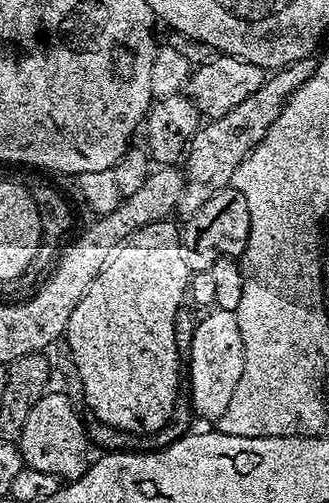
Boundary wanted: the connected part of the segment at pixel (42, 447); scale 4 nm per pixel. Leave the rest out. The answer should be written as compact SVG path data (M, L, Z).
M63 390L45 392L44 397L34 406L34 410L30 410L26 426L22 426L18 447L27 467L42 474L54 474L61 482L77 480L90 463L90 441L88 432L84 429L84 421Z

